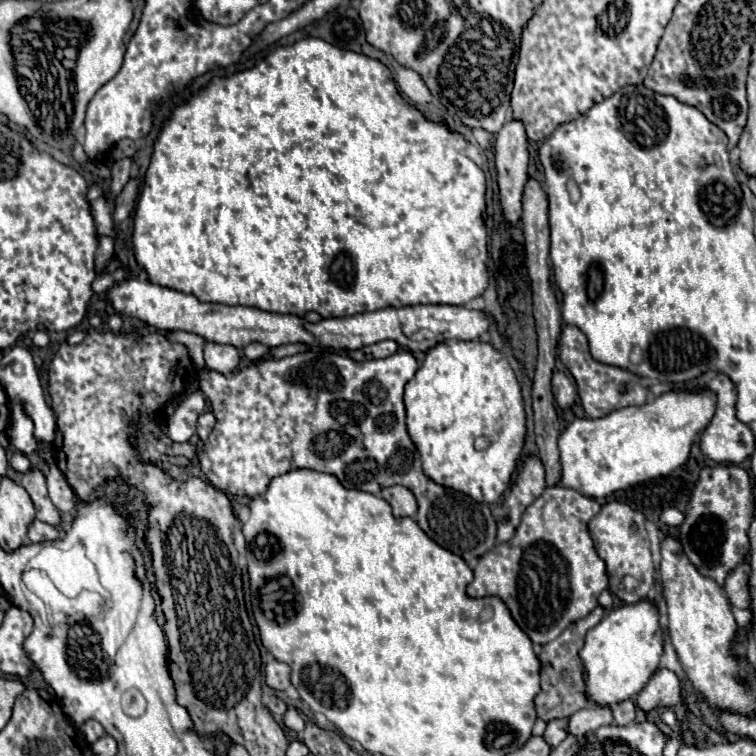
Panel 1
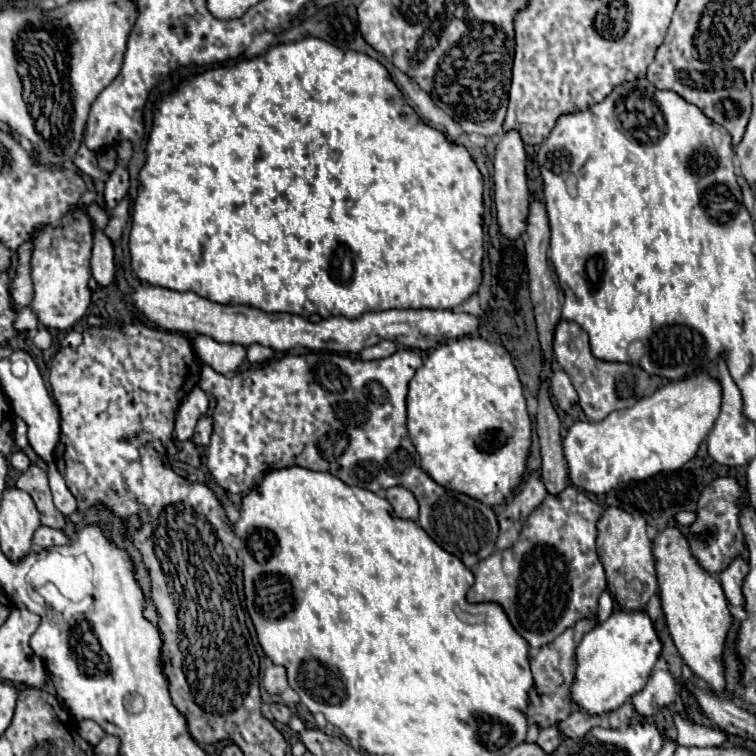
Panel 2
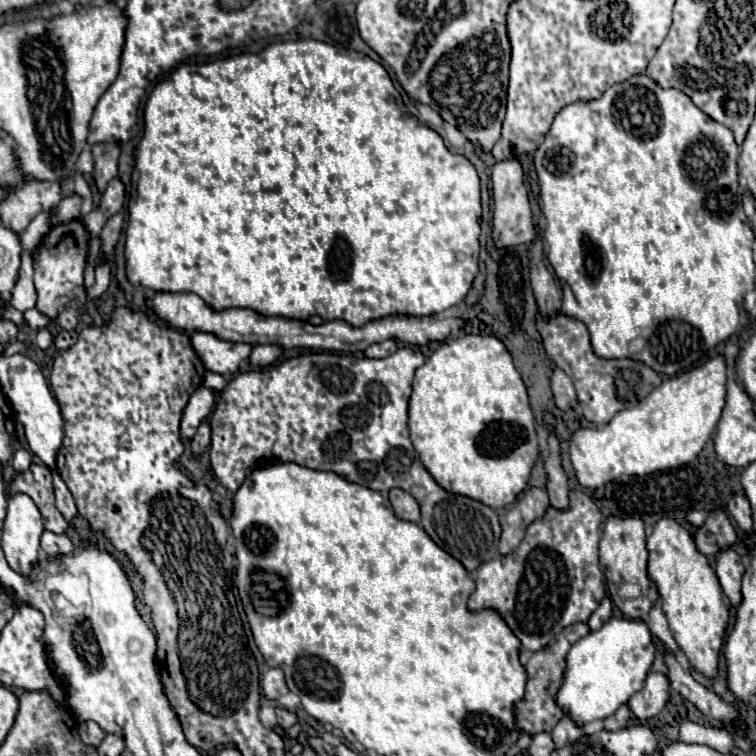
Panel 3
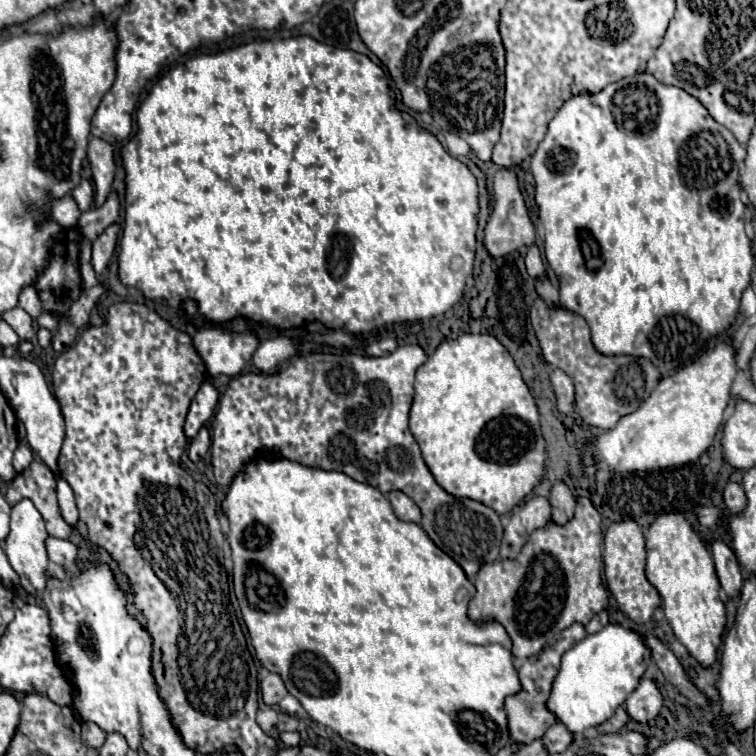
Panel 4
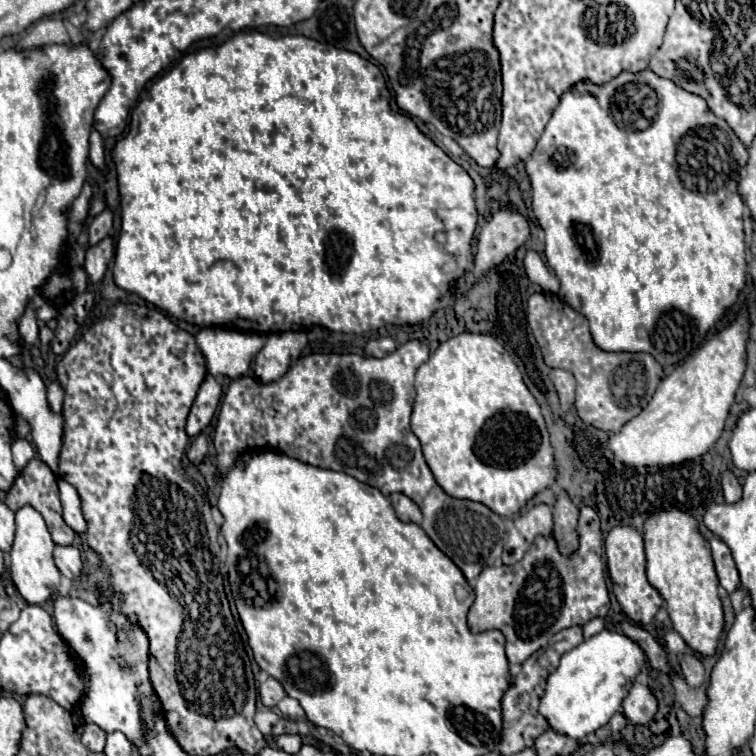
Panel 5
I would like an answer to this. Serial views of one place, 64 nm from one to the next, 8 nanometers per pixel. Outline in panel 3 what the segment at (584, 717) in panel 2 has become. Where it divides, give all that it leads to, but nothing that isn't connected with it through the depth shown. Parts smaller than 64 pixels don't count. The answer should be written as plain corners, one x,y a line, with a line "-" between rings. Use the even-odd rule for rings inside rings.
564,716
556,728
552,730
552,736
554,736
554,742
556,742
556,748
562,748
574,740
578,740
582,736
582,726
578,726
570,716

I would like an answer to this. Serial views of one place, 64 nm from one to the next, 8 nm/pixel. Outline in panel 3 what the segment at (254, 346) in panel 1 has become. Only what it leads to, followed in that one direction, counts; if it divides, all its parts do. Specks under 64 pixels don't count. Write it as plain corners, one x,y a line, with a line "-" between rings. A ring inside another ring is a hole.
264,344
264,346
254,346
252,354
250,354
250,364
252,366
270,366
276,362
276,358
282,354
282,350
274,344

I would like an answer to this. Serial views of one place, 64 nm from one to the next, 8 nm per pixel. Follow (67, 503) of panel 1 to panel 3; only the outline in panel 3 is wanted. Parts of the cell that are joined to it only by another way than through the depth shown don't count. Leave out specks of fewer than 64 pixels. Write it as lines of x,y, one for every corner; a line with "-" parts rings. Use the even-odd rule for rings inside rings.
52,470
54,476
54,494
56,494
56,508
62,512
62,516
70,522
78,512
76,512
76,504
74,498
68,490
68,486
64,484
64,480
60,478
60,474
56,470

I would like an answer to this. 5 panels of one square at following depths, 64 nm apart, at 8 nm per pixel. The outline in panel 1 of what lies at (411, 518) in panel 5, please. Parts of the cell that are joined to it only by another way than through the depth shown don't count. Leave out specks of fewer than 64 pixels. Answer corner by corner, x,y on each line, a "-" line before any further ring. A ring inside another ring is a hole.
404,486
384,488
382,490
382,498
392,506
392,514
396,518
400,518
400,516
410,516
412,518
416,514
416,510
418,510
414,494

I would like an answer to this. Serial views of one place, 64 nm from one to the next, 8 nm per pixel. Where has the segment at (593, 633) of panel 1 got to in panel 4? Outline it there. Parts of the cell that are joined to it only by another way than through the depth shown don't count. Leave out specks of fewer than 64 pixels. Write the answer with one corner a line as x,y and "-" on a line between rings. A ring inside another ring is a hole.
606,624
600,632
588,634
562,656
560,672
552,684
548,710
574,734
606,722
636,688
650,658
644,636
620,624

